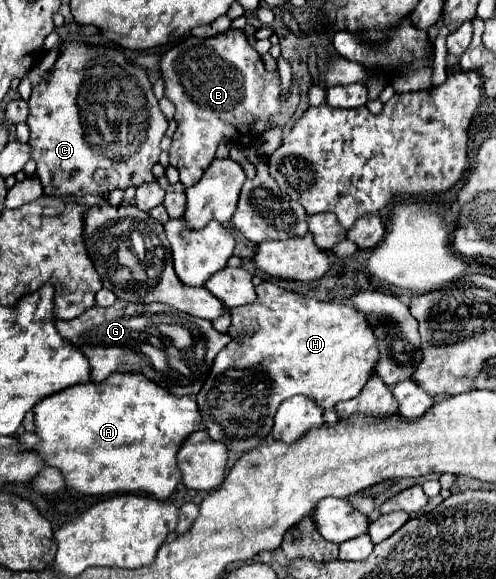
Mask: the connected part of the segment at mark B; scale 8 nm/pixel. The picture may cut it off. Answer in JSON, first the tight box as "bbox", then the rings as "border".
{"bbox":[161,30,301,188],"border":[[[227,30],[213,38],[187,38],[183,44],[173,46],[167,54],[161,58],[161,76],[165,80],[165,96],[175,104],[175,122],[177,130],[173,134],[171,142],[171,166],[179,170],[181,184],[185,188],[199,182],[207,166],[213,162],[217,146],[221,140],[233,142],[233,146],[247,146],[259,140],[267,130],[271,128],[285,128],[287,122],[293,118],[299,100],[301,90],[299,82],[291,80],[291,86],[287,90],[287,96],[281,96],[281,78],[277,72],[269,72],[261,60],[261,56],[253,50],[253,46],[247,42],[243,30]]]}

